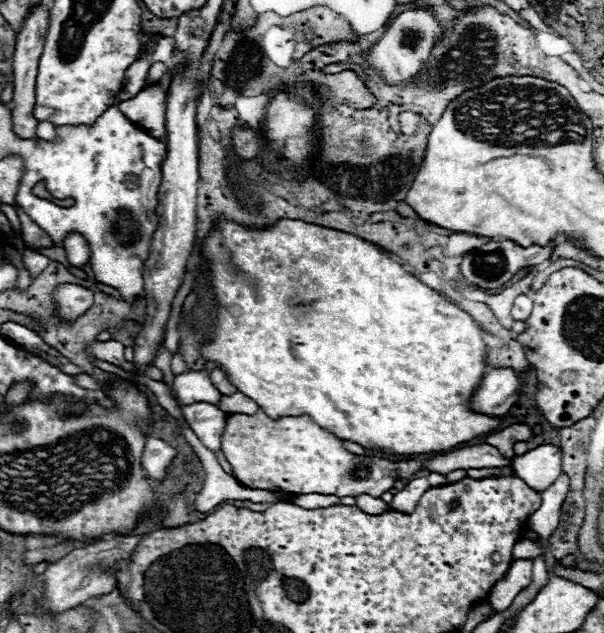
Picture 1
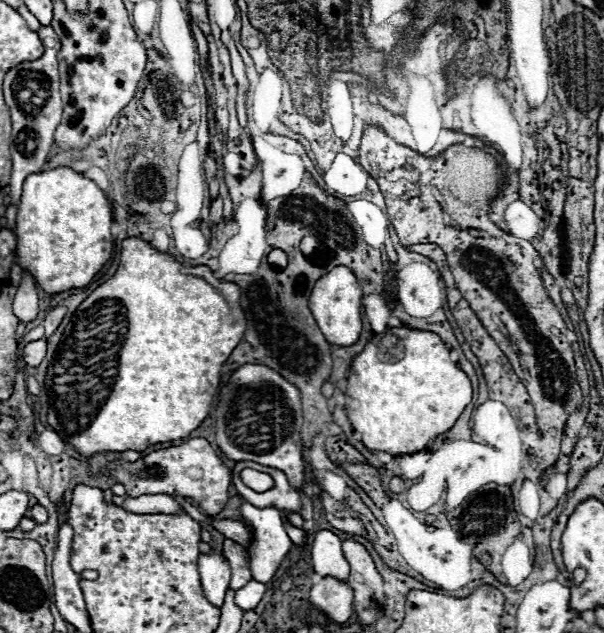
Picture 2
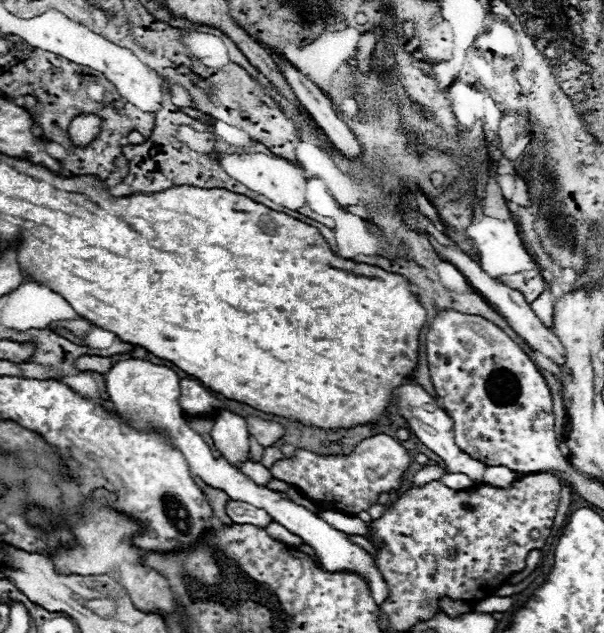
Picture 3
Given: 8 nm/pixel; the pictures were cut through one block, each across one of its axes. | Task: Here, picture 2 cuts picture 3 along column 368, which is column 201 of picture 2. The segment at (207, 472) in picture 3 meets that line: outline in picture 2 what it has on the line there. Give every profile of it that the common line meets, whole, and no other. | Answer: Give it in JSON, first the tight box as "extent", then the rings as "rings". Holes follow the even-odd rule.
{"extent":[198,552,230,608],"rings":[[[212,552],[210,556],[202,554],[198,558],[198,570],[200,570],[200,582],[204,596],[210,604],[220,608],[224,604],[224,596],[228,592],[230,582],[230,564],[222,556],[222,552]]]}

